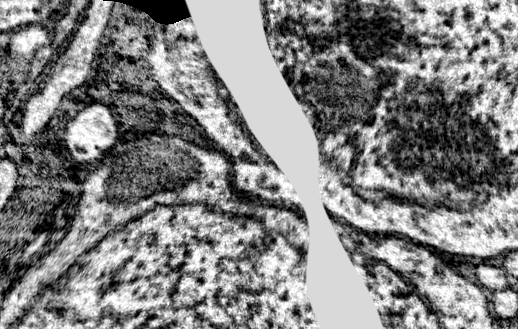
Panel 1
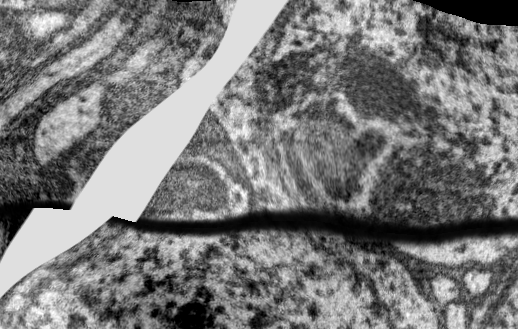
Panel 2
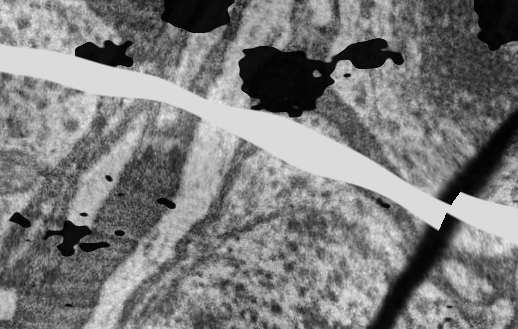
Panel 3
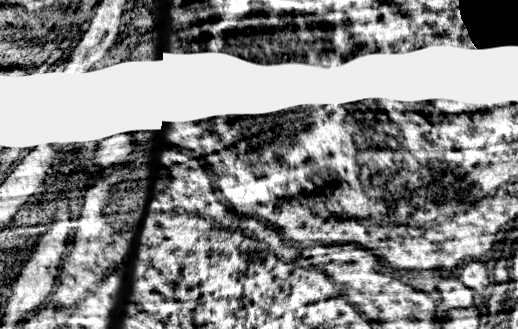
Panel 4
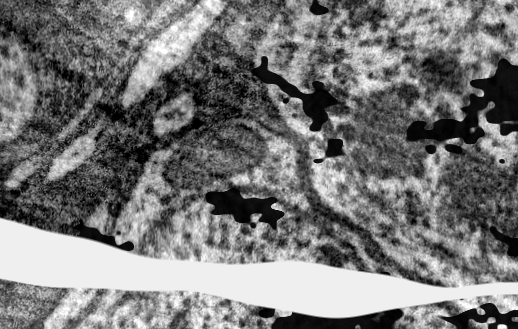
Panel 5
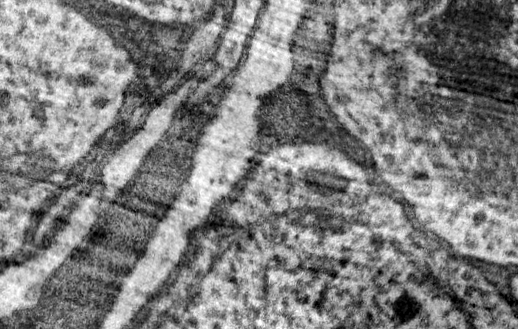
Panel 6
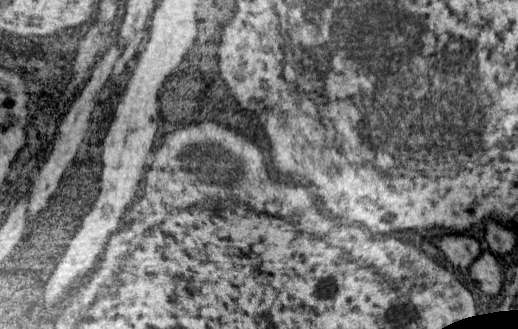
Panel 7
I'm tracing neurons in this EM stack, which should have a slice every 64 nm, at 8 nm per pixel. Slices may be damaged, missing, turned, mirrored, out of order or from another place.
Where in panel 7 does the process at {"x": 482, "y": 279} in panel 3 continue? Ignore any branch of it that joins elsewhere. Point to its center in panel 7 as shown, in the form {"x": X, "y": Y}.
{"x": 459, "y": 249}

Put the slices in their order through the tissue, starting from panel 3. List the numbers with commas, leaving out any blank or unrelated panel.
3, 6, 7, 2, 1, 5, 4

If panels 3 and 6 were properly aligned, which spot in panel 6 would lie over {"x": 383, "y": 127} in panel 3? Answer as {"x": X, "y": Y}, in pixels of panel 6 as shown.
{"x": 401, "y": 156}

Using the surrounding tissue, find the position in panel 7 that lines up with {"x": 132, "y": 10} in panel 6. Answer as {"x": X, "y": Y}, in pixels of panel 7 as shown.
{"x": 15, "y": 31}

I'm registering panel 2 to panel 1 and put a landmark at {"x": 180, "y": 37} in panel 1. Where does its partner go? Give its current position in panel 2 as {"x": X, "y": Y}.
{"x": 216, "y": 35}

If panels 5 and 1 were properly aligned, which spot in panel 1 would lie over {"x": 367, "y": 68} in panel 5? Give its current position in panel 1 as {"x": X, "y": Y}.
{"x": 299, "y": 41}

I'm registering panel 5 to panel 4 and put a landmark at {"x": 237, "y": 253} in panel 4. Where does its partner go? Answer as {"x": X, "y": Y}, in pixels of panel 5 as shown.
{"x": 312, "y": 246}

